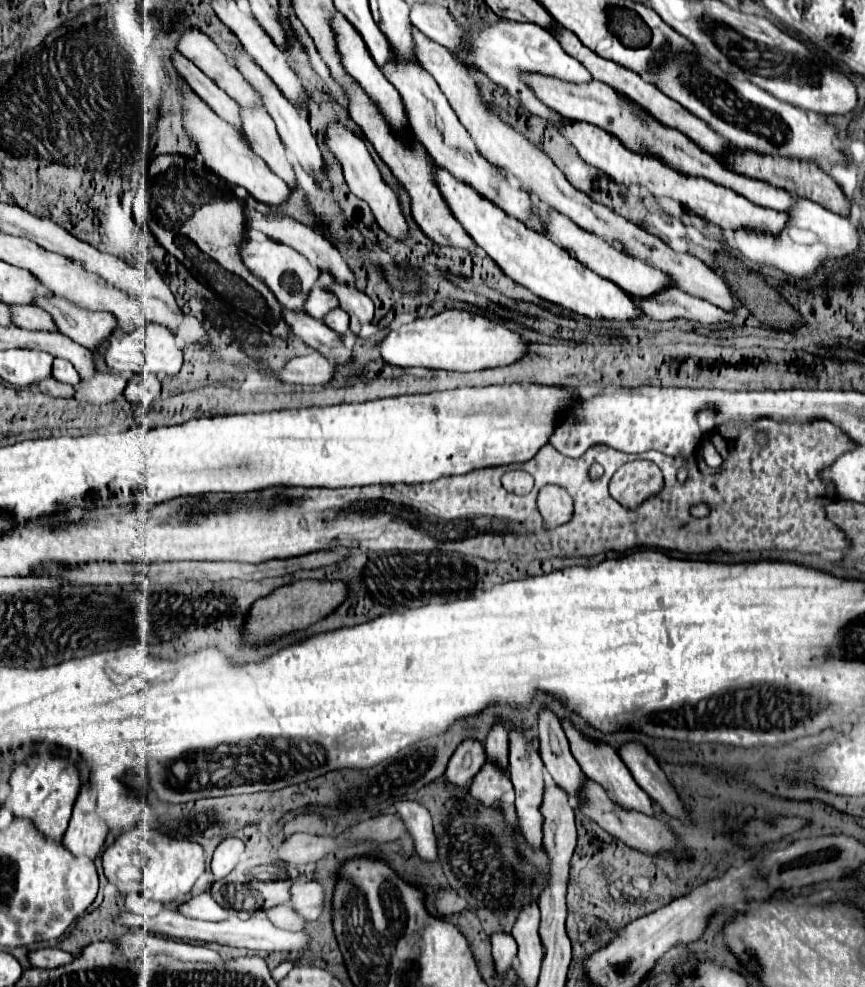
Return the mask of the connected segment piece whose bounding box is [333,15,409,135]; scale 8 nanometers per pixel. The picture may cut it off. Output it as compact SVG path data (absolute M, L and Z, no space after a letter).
M335 15L335 33L337 33L337 47L339 47L339 53L341 53L341 59L343 59L343 65L347 67L347 71L361 83L361 87L371 95L371 99L381 107L381 111L385 113L387 121L401 133L405 135L405 131L409 129L407 127L407 119L403 115L403 105L399 105L399 93L391 87L391 83L383 77L381 69L375 67L375 61L371 59L371 55L367 55L367 47L361 39L361 35L351 27L351 23L347 23L347 19L343 19L343 15Z

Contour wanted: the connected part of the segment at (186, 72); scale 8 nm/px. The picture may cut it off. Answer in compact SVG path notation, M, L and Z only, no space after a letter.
M175 53L173 55L173 63L175 67L183 73L183 77L187 79L187 83L191 85L191 89L227 123L231 123L239 135L245 137L243 133L243 125L241 125L241 117L239 117L239 105L223 91L219 89L203 71L199 71L187 57Z

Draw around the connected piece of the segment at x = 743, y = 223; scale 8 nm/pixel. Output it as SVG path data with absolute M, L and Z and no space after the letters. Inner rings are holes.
M569 121L565 125L557 125L559 133L569 141L569 145L573 145L577 149L577 153L581 155L581 159L597 169L601 169L603 173L607 173L613 181L617 183L625 183L625 185L641 185L645 187L653 197L669 197L675 203L679 203L681 207L685 207L683 211L697 215L725 231L733 231L739 227L749 227L749 229L761 229L761 231L769 231L769 233L777 233L781 231L781 227L787 223L785 213L781 211L773 211L773 209L765 209L765 207L757 207L751 201L747 201L745 197L737 195L731 189L719 187L707 179L691 179L685 175L679 175L677 171L671 171L671 167L663 165L659 159L647 157L647 155L639 155L629 151L627 147L623 147L623 143L619 143L619 139L615 139L613 135L607 135L607 131L589 125L589 123L579 123L579 121Z

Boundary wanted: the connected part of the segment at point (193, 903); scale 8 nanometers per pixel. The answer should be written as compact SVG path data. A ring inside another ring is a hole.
M201 893L197 897L191 897L189 901L177 905L177 911L185 917L205 919L205 921L223 921L223 919L227 919L227 909L219 907L219 903L215 903L215 899L211 899L209 893Z

